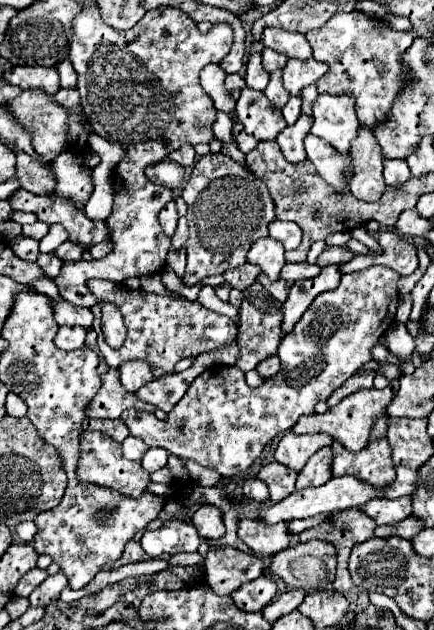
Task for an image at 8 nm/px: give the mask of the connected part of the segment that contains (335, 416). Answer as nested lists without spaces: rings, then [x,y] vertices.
[[[397,382],[389,384],[383,390],[371,388],[371,390],[361,390],[361,392],[353,392],[351,396],[347,396],[343,402],[339,402],[337,406],[329,408],[325,414],[311,414],[311,416],[301,416],[301,420],[297,420],[297,424],[291,428],[295,434],[327,434],[333,436],[335,442],[341,442],[349,452],[359,452],[361,448],[367,446],[369,440],[369,430],[373,426],[373,420],[381,414],[385,414],[385,408],[389,404],[389,400],[393,398],[393,394],[397,392]]]

